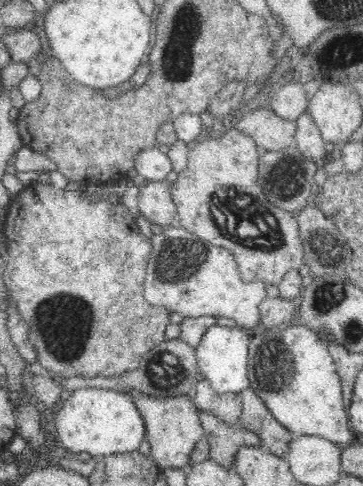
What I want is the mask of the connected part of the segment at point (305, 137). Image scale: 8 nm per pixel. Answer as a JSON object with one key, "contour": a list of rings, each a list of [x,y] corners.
{"contour":[[[304,111],[294,121],[297,124],[294,146],[313,161],[320,160],[327,154],[324,149],[327,142],[322,138],[314,119],[308,115],[308,111]]]}

